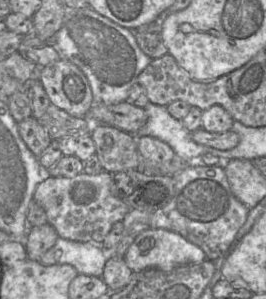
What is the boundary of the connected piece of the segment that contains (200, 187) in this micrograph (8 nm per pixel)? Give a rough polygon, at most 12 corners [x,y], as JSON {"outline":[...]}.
{"outline":[[186,163],[150,228],[180,234],[214,261],[250,211],[223,164]]}

